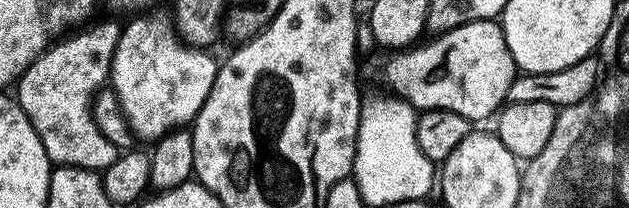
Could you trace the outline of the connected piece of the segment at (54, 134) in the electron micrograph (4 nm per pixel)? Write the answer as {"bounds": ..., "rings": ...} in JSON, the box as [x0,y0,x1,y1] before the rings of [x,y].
{"bounds":[17,19,121,173],"rings":[[[111,19],[105,20],[104,23],[94,23],[87,25],[92,25],[92,27],[84,26],[79,29],[84,29],[84,31],[76,30],[71,33],[76,33],[76,35],[68,34],[63,37],[68,37],[68,39],[60,38],[58,41],[52,42],[47,50],[42,51],[25,68],[17,80],[17,88],[19,87],[17,102],[25,113],[25,117],[29,117],[37,137],[41,137],[41,145],[45,145],[52,164],[64,167],[83,167],[86,171],[99,173],[109,165],[113,165],[113,161],[117,157],[117,148],[107,140],[105,133],[101,133],[95,120],[93,104],[97,92],[108,82],[111,63],[115,59],[115,50],[119,44],[121,27],[120,24],[115,24]]]}

